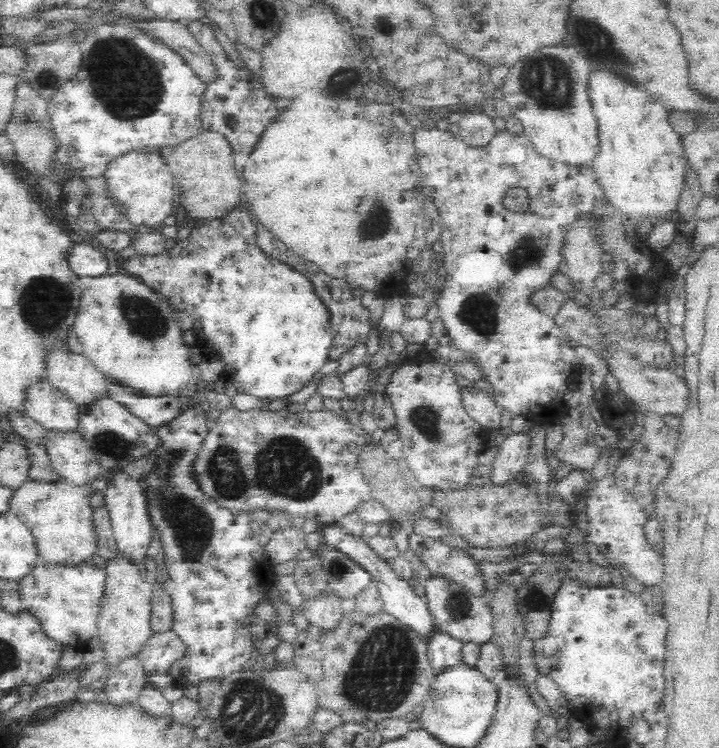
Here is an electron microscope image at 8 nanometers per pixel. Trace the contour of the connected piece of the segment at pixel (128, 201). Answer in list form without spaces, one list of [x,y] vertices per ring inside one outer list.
[[[127,152],[108,164],[105,170],[109,196],[125,213],[131,225],[154,227],[162,230],[163,220],[171,214],[174,192],[177,190],[170,170],[158,154]]]

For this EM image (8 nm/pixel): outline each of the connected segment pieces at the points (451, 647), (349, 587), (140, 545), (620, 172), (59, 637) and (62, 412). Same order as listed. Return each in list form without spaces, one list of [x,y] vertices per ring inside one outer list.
[[[442,632],[434,633],[431,641],[428,642],[427,657],[434,674],[439,675],[448,668],[464,664],[463,646],[464,642],[452,638]]]
[[[320,543],[313,553],[319,557],[329,588],[338,597],[354,599],[373,580],[371,574],[335,546]]]
[[[120,473],[105,490],[105,505],[112,520],[112,531],[120,556],[143,569],[144,559],[148,555],[147,548],[154,532],[144,489],[140,488],[137,480],[131,479],[126,473]]]
[[[608,71],[592,72],[589,82],[589,97],[592,106],[594,106],[593,111],[594,114],[596,114],[596,118],[598,118],[598,124],[600,126],[600,154],[598,154],[598,158],[594,158],[591,166],[594,172],[596,172],[596,175],[598,175],[599,183],[603,188],[605,197],[609,201],[609,204],[623,214],[625,225],[641,225],[644,223],[650,223],[650,225],[656,226],[666,222],[667,220],[676,219],[676,216],[678,215],[680,197],[684,192],[686,174],[688,174],[688,170],[690,170],[691,167],[689,166],[689,158],[685,153],[685,148],[681,143],[681,136],[676,133],[672,127],[670,127],[670,124],[668,124],[666,110],[664,108],[660,108],[661,105],[658,104],[657,100],[654,99],[654,97],[651,97],[644,89],[636,88],[630,83],[622,82],[622,78],[612,76],[612,73],[608,73]]]
[[[38,560],[36,568],[18,582],[22,587],[21,601],[23,610],[28,611],[40,619],[46,634],[50,638],[64,645],[84,648],[90,638],[98,636],[101,609],[100,599],[105,591],[106,579],[106,571],[104,566],[101,565],[80,563],[76,566],[52,566],[44,563],[42,560]]]
[[[47,382],[28,390],[26,414],[49,431],[57,434],[80,434],[80,407]]]

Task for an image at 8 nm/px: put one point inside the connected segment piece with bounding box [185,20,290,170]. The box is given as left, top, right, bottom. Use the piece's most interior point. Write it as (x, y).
(235, 104)

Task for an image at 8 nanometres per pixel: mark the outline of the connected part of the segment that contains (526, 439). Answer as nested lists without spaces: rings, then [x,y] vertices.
[[[529,429],[507,436],[492,464],[494,483],[504,484],[506,480],[520,477],[522,466],[529,456],[531,444],[532,434]]]

